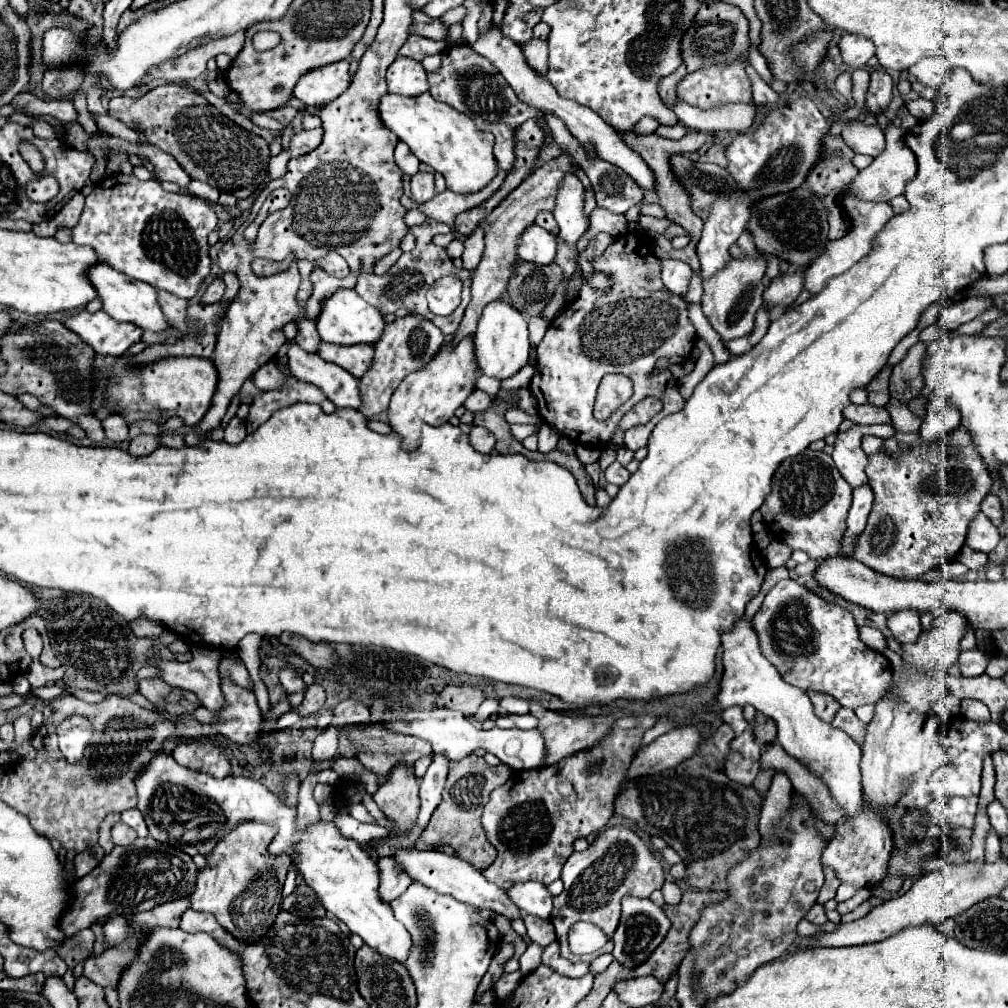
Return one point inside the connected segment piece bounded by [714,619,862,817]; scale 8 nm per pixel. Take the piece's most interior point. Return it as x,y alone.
749,679

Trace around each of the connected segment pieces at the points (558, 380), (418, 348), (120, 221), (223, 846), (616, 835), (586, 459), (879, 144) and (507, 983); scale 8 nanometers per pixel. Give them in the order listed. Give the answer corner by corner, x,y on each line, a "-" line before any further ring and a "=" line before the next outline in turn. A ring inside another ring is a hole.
622,235
606,247
606,251
592,261
596,271
606,271
614,279
614,291
602,295
590,287
582,287
580,297
566,305
566,309
550,323
546,335
538,343
538,365
530,381
530,391
536,397
536,389
542,397
536,397
538,415
552,425
558,433
580,445
606,445
612,431
626,411
630,411
640,399
654,395
664,403
664,409
646,425
637,426
624,435
628,449
638,451
646,447
652,429
666,415
684,409
684,399
678,393
678,383
672,377
668,365
682,363
690,357
694,347
696,329
688,319
688,305
682,297
666,291
660,271
662,263
652,255
646,241
-
666,359
668,365
658,369
658,361
-
622,373
632,379
634,395
610,415
608,421
596,421
592,415
598,385
604,375
=
420,315
396,317
392,323
388,323
382,339
378,341
378,347
374,347
376,349
374,367
360,379
360,391
362,391
362,401
364,401
360,413
366,419
370,419
376,413
386,411
388,401
390,401
392,393
396,391
396,387
400,385
400,381
406,375
410,375
418,369
424,369
428,365
428,361
440,351
444,339
446,337
442,335
442,331
=
118,173
98,183
94,191
86,197
84,211
80,215
78,225
72,229
72,235
74,243
94,247
94,251
102,255
102,261
114,267
116,271
136,281
148,283
154,289
170,291
172,295
190,301
198,293
204,279
210,275
210,255
206,237
210,231
216,229
216,223
216,215
204,199
168,193
154,179
140,181
134,175
=
244,821
236,825
206,855
206,867
200,869
196,889
190,897
194,911
214,913
218,923
240,941
254,943
270,929
282,909
282,885
290,869
290,857
268,851
276,829
266,823
=
616,825
600,831
596,835
596,841
582,853
570,855
562,869
562,881
564,881
564,891
554,897
554,911
550,921
556,927
558,943
560,943
560,955
572,963
578,961
594,961
602,953
612,951
612,941
608,941
600,951
592,953
590,957
584,955
574,955
568,949
568,929
576,921
590,921
602,927
602,931
608,935
608,939
614,935
620,919
620,899
624,895
632,897
650,897
652,891
660,889
666,881
666,873
662,867
662,861
658,855
650,851
650,847
628,827
=
576,447
576,455
578,455
580,463
584,463
584,465
598,461
600,453
602,453
602,451
600,451
598,447
=
848,119
844,129
842,129
842,139
844,143
854,151
854,153
862,153
862,155
870,155
870,157
878,157
884,147
884,131
880,129
880,125
866,125
864,121
858,119
=
516,971
516,973
512,973
510,977
500,977
500,979
494,983
494,991
496,991
496,997
498,997
500,1005
512,995
512,991
518,987
520,981
522,981
522,973

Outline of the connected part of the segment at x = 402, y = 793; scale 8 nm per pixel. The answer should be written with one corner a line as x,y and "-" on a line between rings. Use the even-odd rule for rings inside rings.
398,767
390,773
388,781
374,795
380,811
392,823
392,835
404,835
416,823
418,815
418,779
412,769

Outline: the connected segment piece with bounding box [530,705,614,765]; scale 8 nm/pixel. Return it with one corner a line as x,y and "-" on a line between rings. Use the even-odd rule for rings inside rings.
530,705
530,713
538,717
536,729
542,733
544,743
546,743
546,757
544,757
546,765
554,765
568,755
574,755
578,751
594,747
610,731
610,727
614,723
612,715
596,715
596,717
592,717
592,715
562,715
556,711
542,709
540,705

